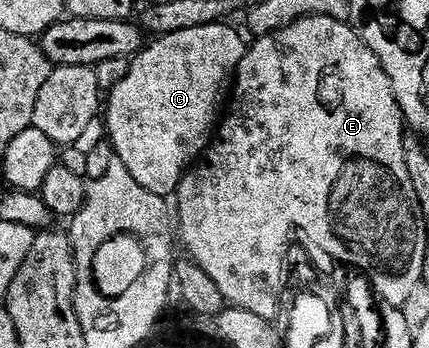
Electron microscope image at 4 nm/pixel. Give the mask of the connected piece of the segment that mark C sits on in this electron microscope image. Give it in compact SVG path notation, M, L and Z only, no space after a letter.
M220 22L207 24L203 28L187 28L183 32L163 34L150 41L128 63L129 71L114 84L110 94L108 91L108 141L112 143L116 157L127 164L127 172L131 172L133 179L147 188L147 192L155 192L163 199L176 195L181 178L205 153L205 148L219 125L219 115L222 113L227 91L234 81L237 65L243 60L246 49L247 42L241 39L240 32L232 30L229 24Z

